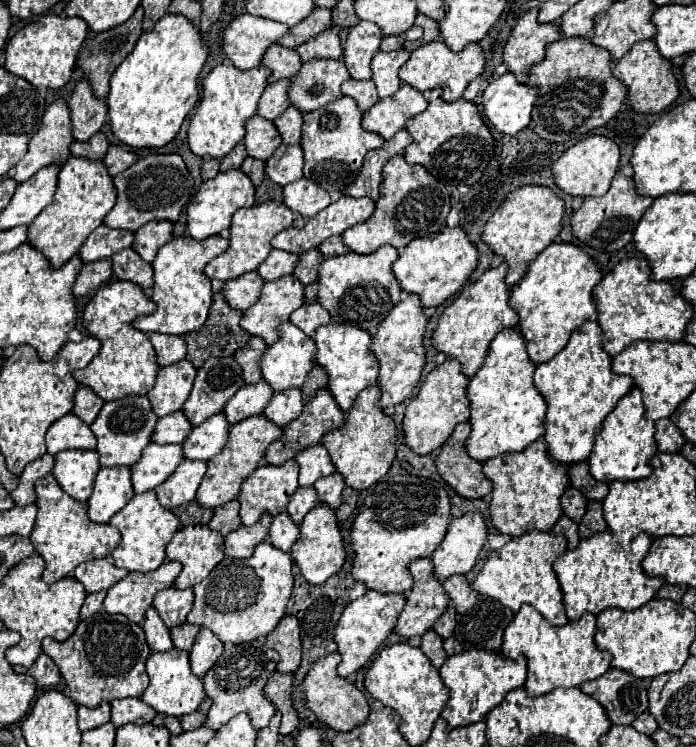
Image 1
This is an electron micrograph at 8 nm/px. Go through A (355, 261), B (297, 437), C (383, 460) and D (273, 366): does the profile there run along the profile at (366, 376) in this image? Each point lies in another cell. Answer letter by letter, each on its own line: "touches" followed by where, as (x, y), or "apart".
A: touches (353, 325)
B: touches (335, 401)
C: touches (357, 396)
D: touches (316, 349)

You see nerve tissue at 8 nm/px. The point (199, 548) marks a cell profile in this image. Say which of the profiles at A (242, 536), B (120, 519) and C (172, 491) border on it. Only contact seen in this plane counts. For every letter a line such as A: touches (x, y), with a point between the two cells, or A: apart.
A: touches (223, 547)
B: touches (169, 541)
C: apart

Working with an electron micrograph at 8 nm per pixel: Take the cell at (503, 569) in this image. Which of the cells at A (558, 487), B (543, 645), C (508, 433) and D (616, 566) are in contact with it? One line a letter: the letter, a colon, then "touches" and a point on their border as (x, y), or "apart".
A: touches (532, 530)
B: touches (542, 615)
C: apart
D: touches (559, 584)

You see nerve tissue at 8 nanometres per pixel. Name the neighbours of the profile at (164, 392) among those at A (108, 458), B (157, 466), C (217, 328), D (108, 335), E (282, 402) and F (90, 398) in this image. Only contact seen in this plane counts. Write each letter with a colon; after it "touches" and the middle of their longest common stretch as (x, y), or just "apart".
A: touches (151, 406)
B: apart
C: touches (192, 363)
D: touches (155, 381)
E: apart
F: apart

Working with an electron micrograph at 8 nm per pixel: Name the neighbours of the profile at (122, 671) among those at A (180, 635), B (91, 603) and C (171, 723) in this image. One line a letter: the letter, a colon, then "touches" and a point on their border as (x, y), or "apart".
A: apart
B: touches (93, 615)
C: apart

